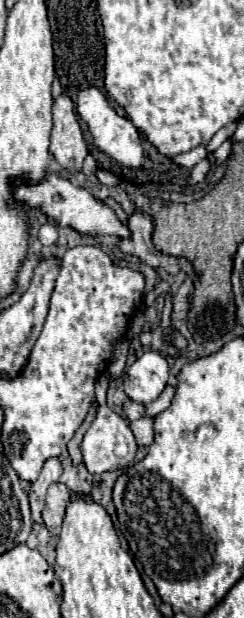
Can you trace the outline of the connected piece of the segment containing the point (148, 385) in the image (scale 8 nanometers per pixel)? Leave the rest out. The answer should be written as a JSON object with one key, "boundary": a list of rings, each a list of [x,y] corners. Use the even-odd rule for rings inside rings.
{"boundary":[[[148,350],[126,370],[124,392],[130,400],[148,404],[160,396],[168,382],[168,362],[162,354]]]}

